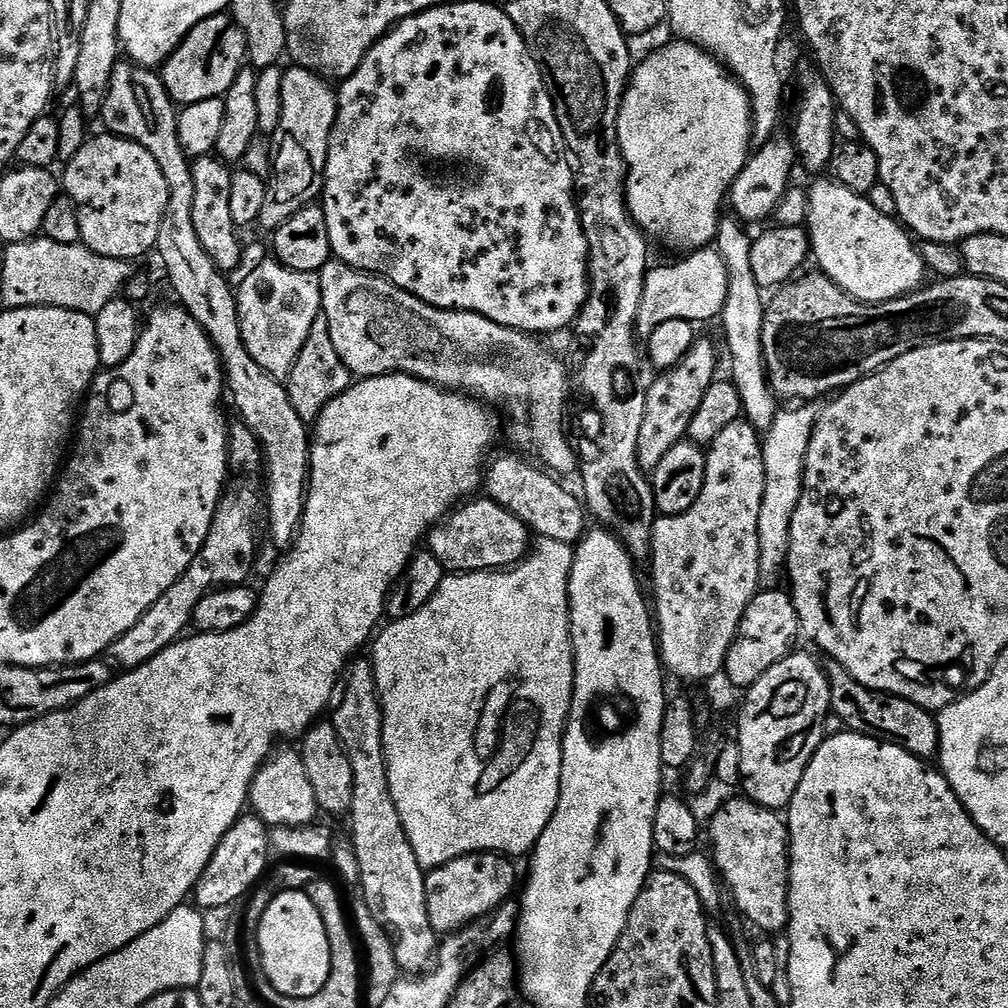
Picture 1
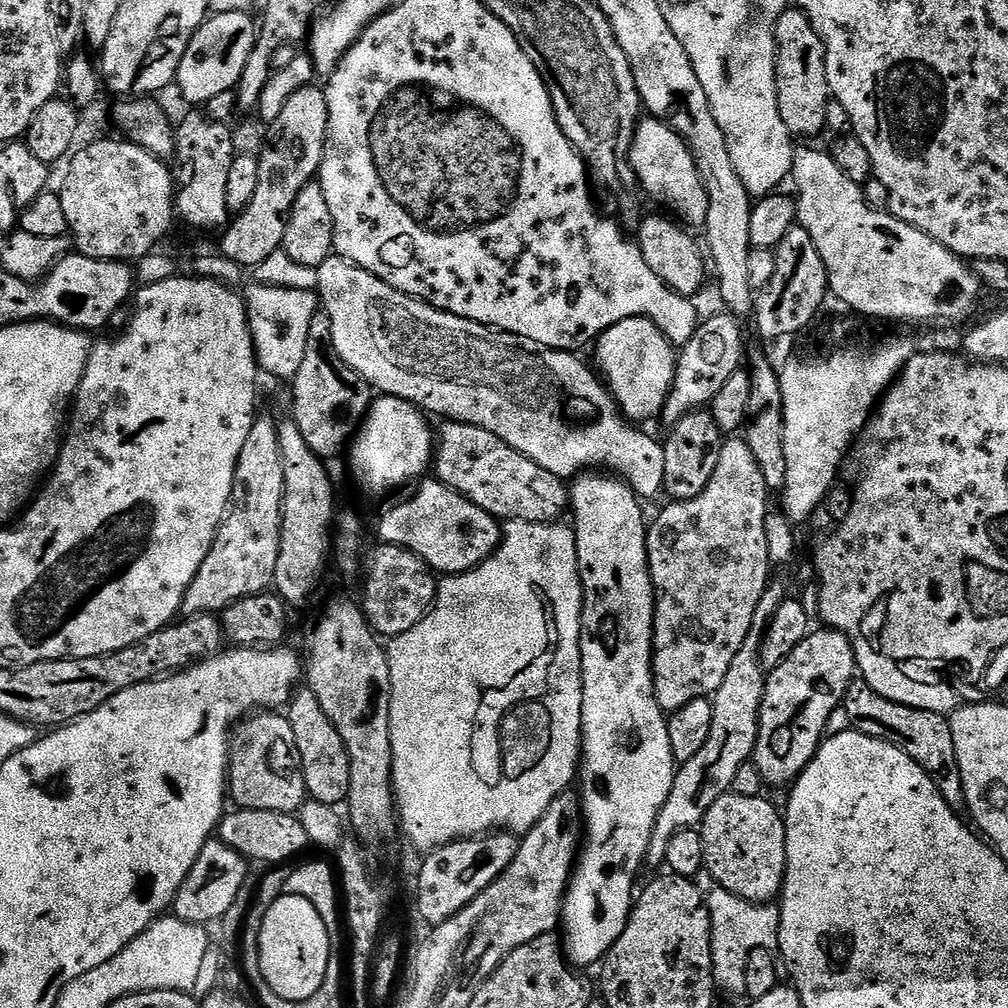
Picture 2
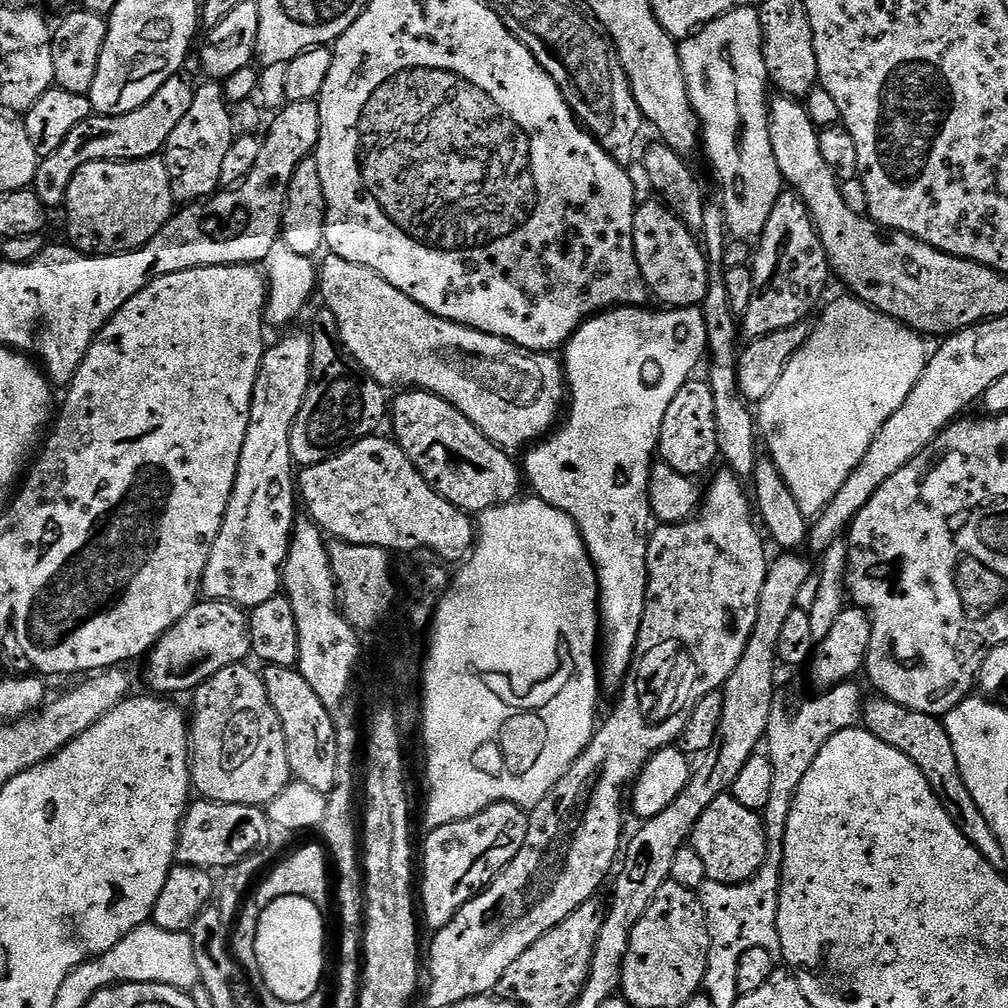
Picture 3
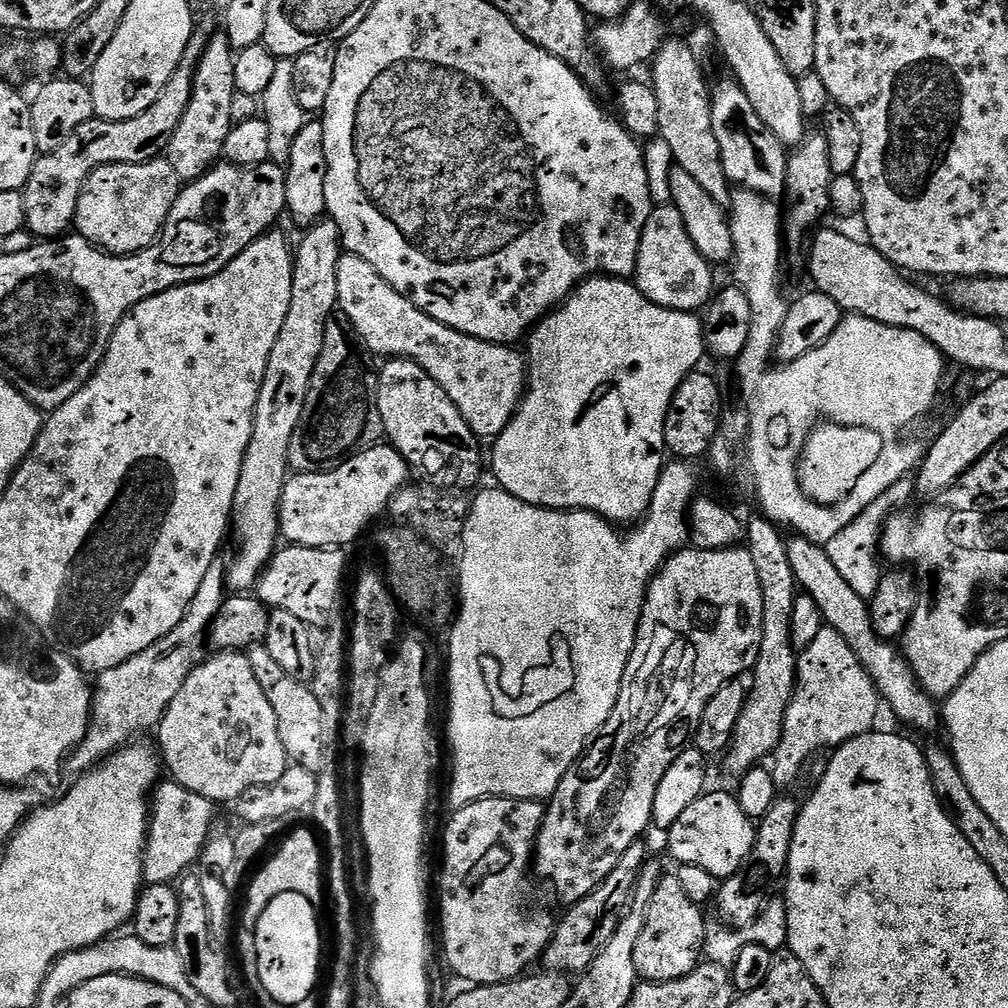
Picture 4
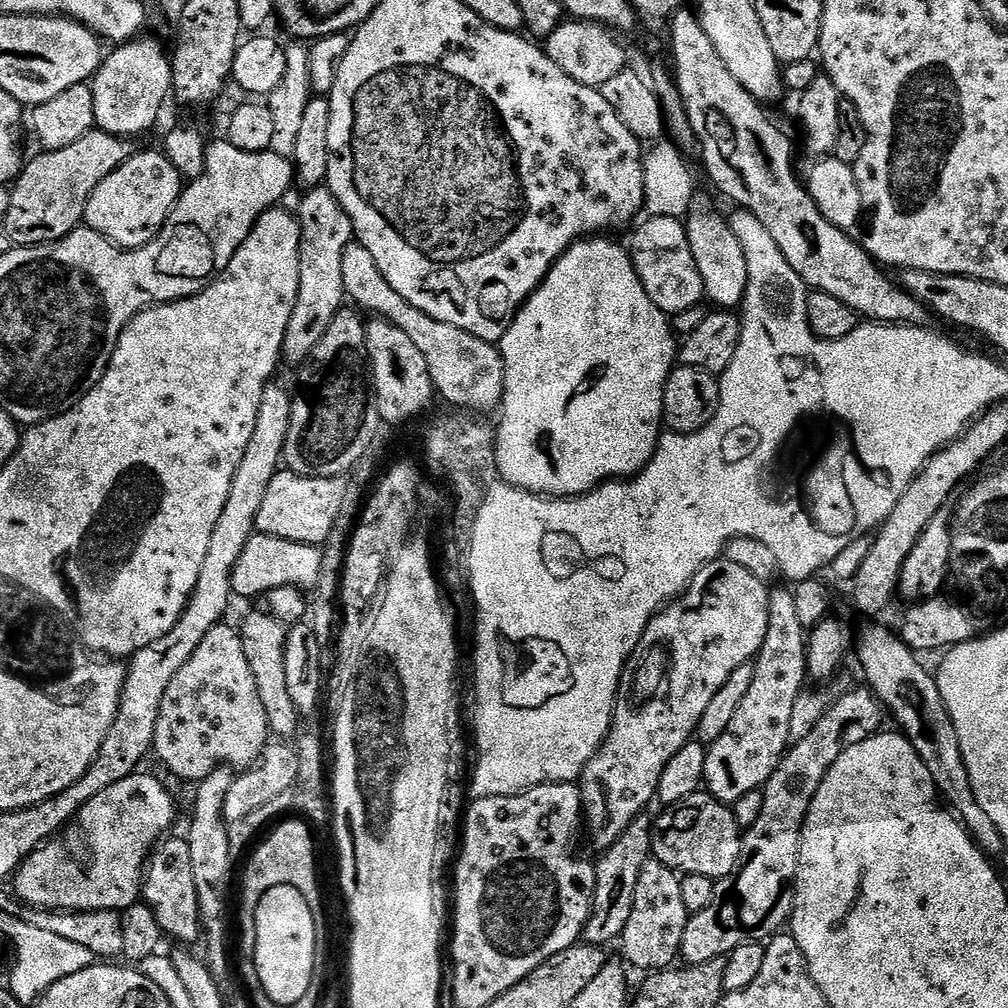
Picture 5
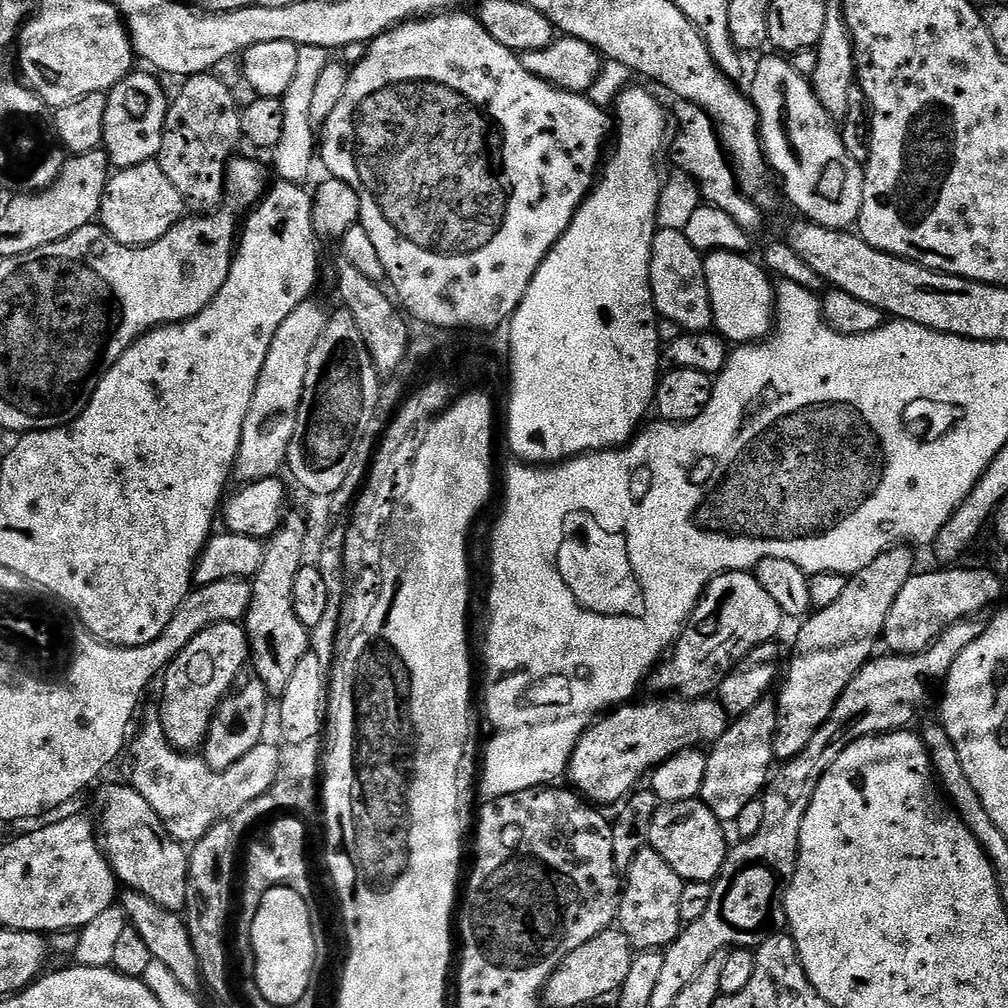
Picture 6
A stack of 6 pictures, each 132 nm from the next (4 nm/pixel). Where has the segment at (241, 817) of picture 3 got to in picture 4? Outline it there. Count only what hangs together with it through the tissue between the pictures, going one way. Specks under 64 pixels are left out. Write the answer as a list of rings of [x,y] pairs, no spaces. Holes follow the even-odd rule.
[[[175,782],[157,783],[150,797],[148,817],[148,841],[144,843],[145,885],[172,884],[189,871],[188,868],[199,861],[208,837],[214,831],[217,805],[211,800],[186,790]]]

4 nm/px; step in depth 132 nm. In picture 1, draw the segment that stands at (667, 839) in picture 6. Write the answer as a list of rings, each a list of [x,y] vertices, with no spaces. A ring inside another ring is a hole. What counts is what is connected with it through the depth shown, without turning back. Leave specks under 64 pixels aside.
[[[739,799],[726,801],[706,824],[706,840],[708,836],[712,843],[710,859],[726,888],[728,883],[741,914],[764,934],[783,933],[788,926],[788,826],[779,811]]]

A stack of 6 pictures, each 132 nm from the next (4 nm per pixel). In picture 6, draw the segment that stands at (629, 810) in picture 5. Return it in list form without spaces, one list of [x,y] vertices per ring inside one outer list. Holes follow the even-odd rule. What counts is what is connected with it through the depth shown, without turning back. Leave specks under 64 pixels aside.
[[[751,571],[720,573],[720,575],[708,583],[708,589],[706,589],[704,595],[700,597],[700,602],[696,605],[695,610],[693,610],[692,617],[690,617],[687,624],[684,625],[684,628],[680,631],[680,636],[677,638],[675,644],[672,645],[670,655],[651,673],[650,684],[652,680],[652,688],[656,691],[653,693],[675,694],[677,697],[686,700],[702,700],[711,697],[713,693],[719,689],[721,682],[726,678],[726,674],[730,674],[732,667],[738,662],[742,662],[742,658],[746,658],[746,654],[750,654],[750,650],[754,650],[754,646],[770,644],[777,639],[776,635],[779,634],[780,627],[782,627],[784,623],[786,623],[786,617],[783,610],[778,606],[778,602],[774,602],[774,598],[770,598],[770,594],[766,594],[762,582],[758,582]]]

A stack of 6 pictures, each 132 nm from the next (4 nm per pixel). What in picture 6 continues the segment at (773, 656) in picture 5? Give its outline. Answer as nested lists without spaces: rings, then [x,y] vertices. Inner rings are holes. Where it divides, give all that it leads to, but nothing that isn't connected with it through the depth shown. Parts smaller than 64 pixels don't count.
[[[765,698],[754,710],[746,710],[746,714],[735,717],[707,753],[706,778],[699,799],[722,822],[735,822],[742,809],[763,793],[773,775],[774,738],[778,730],[776,703],[775,699]]]

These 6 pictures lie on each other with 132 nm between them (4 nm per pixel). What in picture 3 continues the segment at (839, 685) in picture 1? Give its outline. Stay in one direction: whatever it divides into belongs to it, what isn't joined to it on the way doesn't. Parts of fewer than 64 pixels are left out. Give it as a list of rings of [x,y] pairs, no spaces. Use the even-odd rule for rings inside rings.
[[[869,699],[865,703],[862,713],[863,727],[867,728],[869,732],[873,732],[882,742],[905,752],[924,771],[925,778],[932,783],[932,789],[942,797],[947,805],[950,818],[967,834],[969,842],[991,864],[1003,865],[1006,854],[988,819],[984,817],[982,810],[978,810],[978,806],[962,778],[958,758],[954,754],[954,746],[950,742],[950,734],[944,728],[943,719],[915,712],[893,700],[875,699]]]

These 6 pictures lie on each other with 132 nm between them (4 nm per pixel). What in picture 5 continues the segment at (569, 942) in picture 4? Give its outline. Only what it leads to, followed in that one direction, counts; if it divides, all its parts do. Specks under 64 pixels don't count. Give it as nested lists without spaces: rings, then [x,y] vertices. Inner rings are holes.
[[[645,814],[634,818],[630,826],[618,837],[610,847],[603,849],[601,860],[595,861],[596,889],[592,903],[592,916],[584,927],[583,943],[609,946],[623,937],[626,922],[630,922],[630,910],[634,910],[634,886],[638,886],[638,874],[642,874],[642,866],[653,859],[651,815]]]

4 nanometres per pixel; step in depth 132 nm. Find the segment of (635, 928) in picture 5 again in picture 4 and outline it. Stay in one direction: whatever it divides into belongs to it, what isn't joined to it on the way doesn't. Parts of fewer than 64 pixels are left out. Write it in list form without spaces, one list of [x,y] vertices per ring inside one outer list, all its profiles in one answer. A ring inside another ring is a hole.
[[[674,874],[661,875],[648,907],[644,909],[646,922],[638,946],[634,946],[634,966],[641,981],[657,984],[670,982],[696,969],[698,957],[704,951],[704,926],[701,905],[690,902]]]

